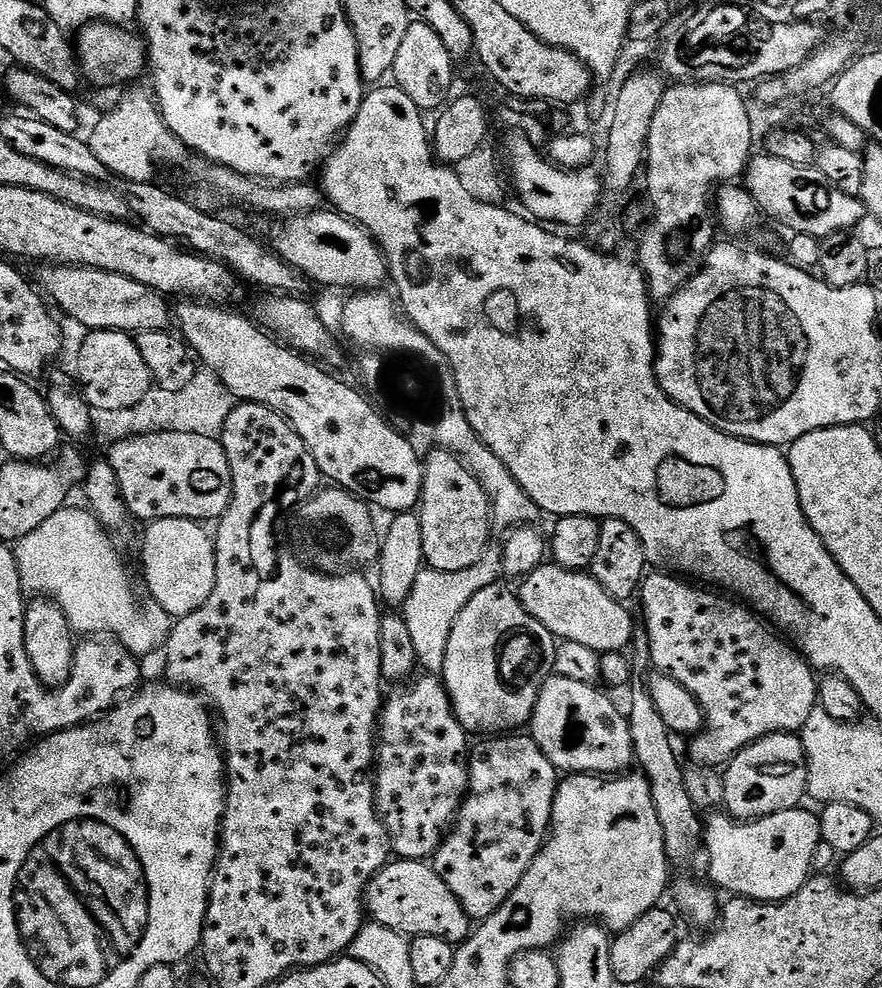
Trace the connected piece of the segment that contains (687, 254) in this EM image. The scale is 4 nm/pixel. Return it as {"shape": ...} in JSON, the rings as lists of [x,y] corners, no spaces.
{"shape":[[[683,82],[673,83],[665,87],[664,97],[658,106],[658,114],[654,114],[654,122],[650,126],[650,138],[648,139],[648,151],[646,153],[646,176],[648,172],[648,200],[652,203],[653,212],[647,217],[643,225],[640,237],[640,257],[638,263],[644,271],[644,277],[648,279],[648,294],[653,301],[666,302],[674,294],[678,294],[704,267],[704,261],[708,258],[708,252],[717,243],[718,220],[714,215],[714,193],[723,185],[731,185],[739,181],[745,175],[748,161],[754,155],[752,149],[752,116],[740,97],[741,89],[730,84],[686,84]]]}

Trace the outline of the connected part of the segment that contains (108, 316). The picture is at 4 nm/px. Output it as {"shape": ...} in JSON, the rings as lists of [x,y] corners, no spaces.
{"shape":[[[70,264],[41,268],[44,269],[40,272],[39,287],[46,293],[47,299],[53,305],[56,303],[70,319],[77,320],[84,330],[114,330],[129,334],[150,330],[167,332],[173,323],[174,312],[171,307],[168,309],[169,301],[150,286],[134,282],[134,278],[97,268],[74,268]]]}

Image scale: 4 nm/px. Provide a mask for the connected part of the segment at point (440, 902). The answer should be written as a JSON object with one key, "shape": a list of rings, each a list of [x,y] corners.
{"shape":[[[393,859],[370,882],[364,902],[367,915],[375,923],[409,938],[433,936],[459,946],[474,928],[474,921],[462,910],[462,902],[450,894],[450,886],[438,878],[431,863],[422,860]]]}

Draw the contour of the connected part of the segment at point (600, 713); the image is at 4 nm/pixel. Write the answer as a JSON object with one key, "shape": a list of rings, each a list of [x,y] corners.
{"shape":[[[552,674],[544,681],[538,694],[538,702],[534,706],[534,714],[530,725],[530,735],[536,745],[550,758],[553,766],[564,774],[583,774],[585,776],[603,776],[615,778],[633,767],[632,739],[628,717],[623,711],[616,709],[616,704],[607,696],[607,691],[599,692],[595,685],[577,682],[572,678],[562,678]]]}

